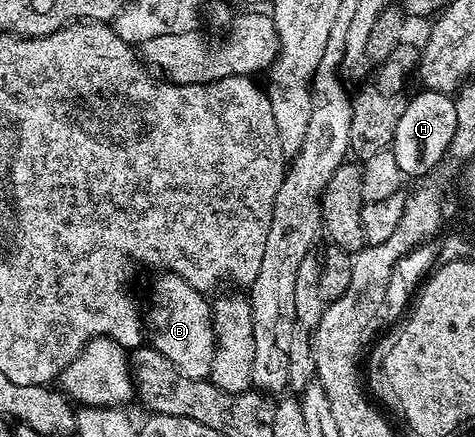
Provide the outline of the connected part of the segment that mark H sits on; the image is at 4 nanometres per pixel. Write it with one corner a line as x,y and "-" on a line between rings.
423,89
419,91
419,94
412,96
410,100
407,102
407,106
405,107
405,112
401,115
401,120
397,123
397,131
393,135
393,139
391,140
391,150
393,151
393,155
397,155
397,163
401,166
401,171
403,172
404,178
411,179
411,177
419,177
415,179
423,179
426,173
431,173
435,168
438,167
439,164
443,161
443,156
446,158
448,156
449,150
451,148
451,143
453,141
453,131
457,129
457,107
455,106
455,99
452,94
449,93
438,93
435,89

